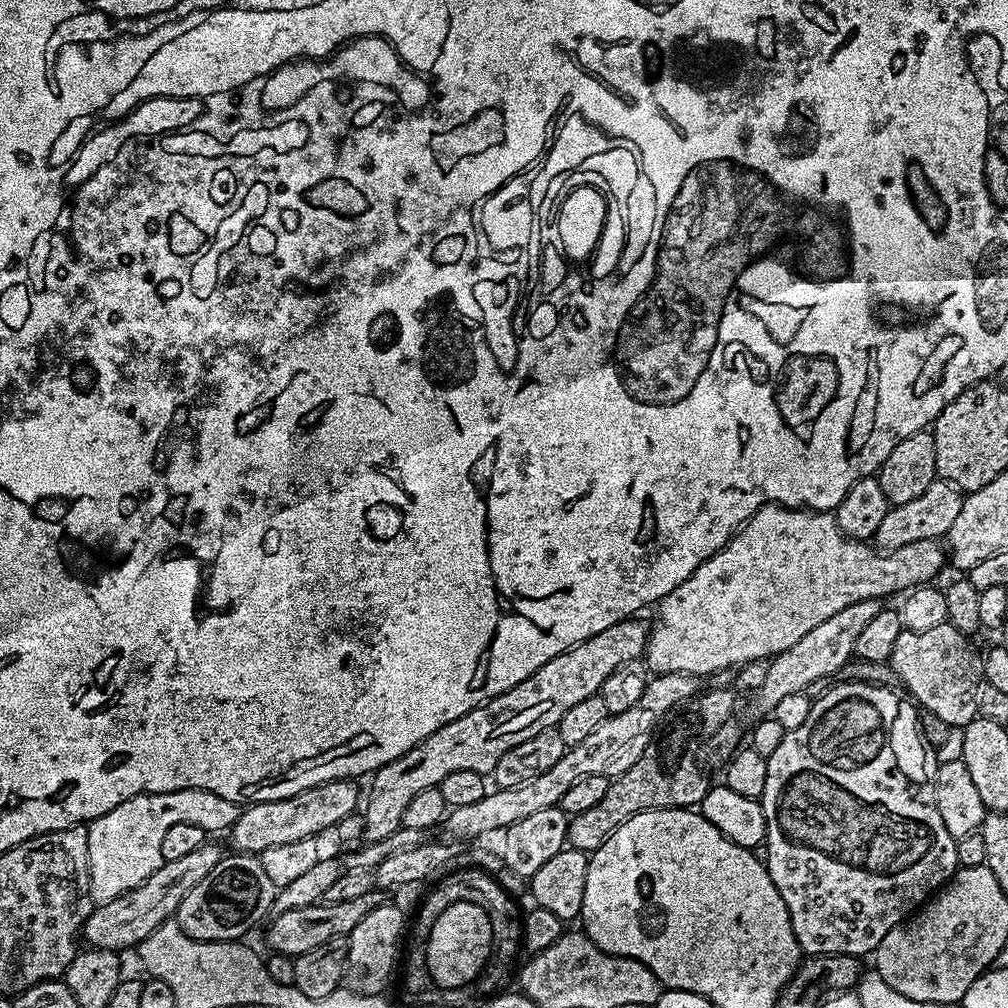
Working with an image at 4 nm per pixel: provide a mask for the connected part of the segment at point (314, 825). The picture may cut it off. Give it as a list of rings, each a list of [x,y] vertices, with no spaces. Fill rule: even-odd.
[[[355,779],[331,780],[318,786],[310,786],[301,792],[295,792],[290,798],[281,800],[268,800],[264,804],[250,804],[241,811],[240,817],[232,823],[230,835],[232,844],[237,853],[259,854],[262,850],[270,850],[270,846],[282,846],[289,842],[299,842],[302,838],[311,836],[319,837],[320,832],[335,829],[337,824],[342,822],[342,818],[353,815],[362,804],[362,788],[359,788]]]

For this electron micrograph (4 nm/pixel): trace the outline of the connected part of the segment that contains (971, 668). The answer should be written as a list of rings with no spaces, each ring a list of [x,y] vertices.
[[[950,623],[933,626],[930,630],[914,630],[913,632],[901,630],[898,640],[894,642],[890,661],[890,667],[896,671],[897,678],[908,687],[907,695],[923,711],[938,714],[938,718],[942,718],[942,722],[946,722],[956,730],[963,729],[964,725],[976,719],[978,715],[976,707],[978,686],[984,678],[984,661],[981,653],[979,651],[976,653],[975,646],[968,640],[971,639]]]

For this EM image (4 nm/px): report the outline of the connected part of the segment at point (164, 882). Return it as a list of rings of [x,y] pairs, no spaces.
[[[206,842],[198,846],[198,850],[185,854],[183,858],[165,860],[162,866],[158,866],[158,870],[154,870],[154,874],[150,874],[150,878],[146,878],[146,882],[115,896],[113,900],[97,903],[84,923],[83,939],[88,939],[87,943],[93,948],[105,948],[117,954],[123,953],[123,948],[135,949],[150,934],[154,934],[154,930],[165,927],[175,917],[182,898],[186,898],[186,894],[190,894],[190,890],[194,890],[194,886],[198,886],[198,882],[202,882],[202,878],[206,878],[206,874],[210,874],[210,870],[214,870],[214,866],[218,866],[221,859],[222,851],[220,852],[219,846]]]

